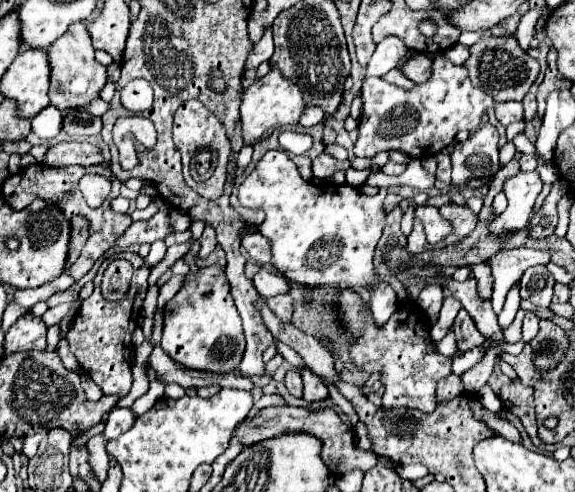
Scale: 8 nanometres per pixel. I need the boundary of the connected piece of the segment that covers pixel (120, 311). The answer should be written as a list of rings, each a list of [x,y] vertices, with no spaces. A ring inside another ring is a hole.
[[[104,264],[94,278],[94,292],[82,302],[82,308],[74,316],[72,330],[68,332],[70,350],[76,356],[83,373],[87,374],[102,388],[106,396],[124,398],[132,388],[132,332],[136,328],[138,312],[132,308],[122,308],[120,304],[106,302],[100,294]]]

